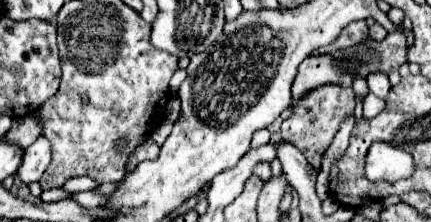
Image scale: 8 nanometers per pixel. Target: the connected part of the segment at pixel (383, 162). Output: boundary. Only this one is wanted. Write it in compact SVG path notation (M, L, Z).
M376 142L368 150L366 158L366 174L370 180L386 180L396 182L400 178L412 176L414 162L410 154L396 150L392 144Z

